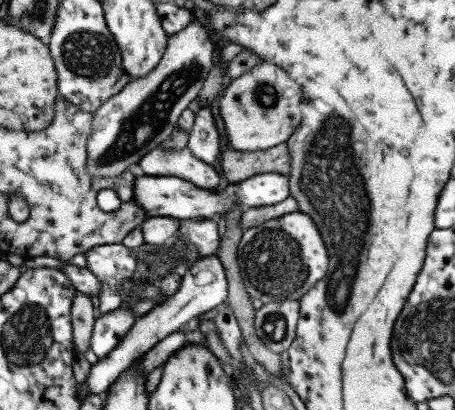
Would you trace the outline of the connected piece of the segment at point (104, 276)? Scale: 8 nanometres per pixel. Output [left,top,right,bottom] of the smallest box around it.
[84,244,137,315]

